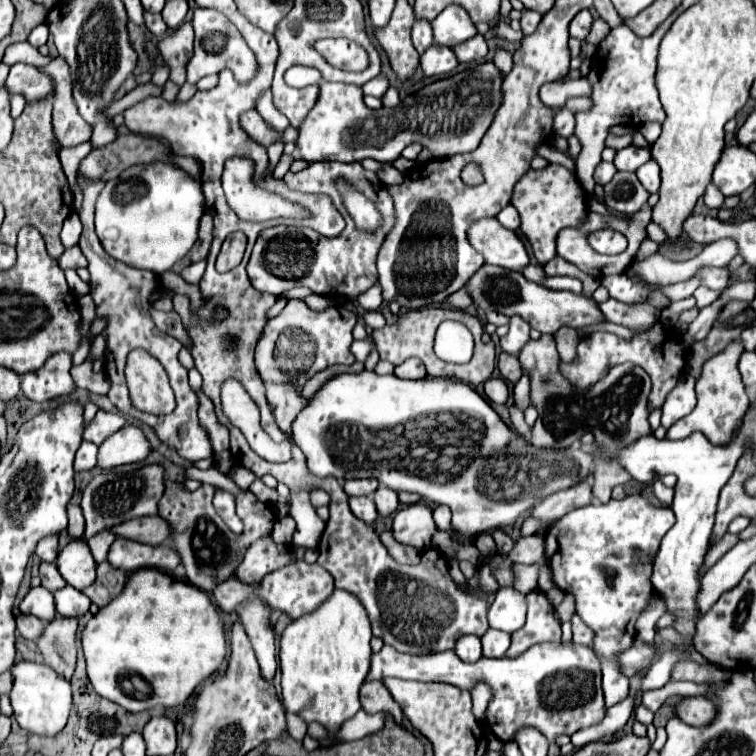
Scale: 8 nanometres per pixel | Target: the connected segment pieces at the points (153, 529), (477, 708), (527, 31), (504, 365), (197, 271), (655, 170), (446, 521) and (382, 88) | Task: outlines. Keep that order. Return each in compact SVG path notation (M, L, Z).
M137 517L133 521L123 521L121 525L109 529L115 537L149 543L149 545L161 545L169 543L169 525L161 517Z
M485 683L475 685L471 689L471 697L473 697L473 715L477 719L485 719L485 709L489 705L489 697L493 697L489 685L485 685Z
M523 9L523 15L521 15L521 31L523 31L523 35L531 35L537 29L539 21L541 21L541 15L537 11Z
M501 353L499 355L499 361L497 361L497 367L503 375L505 381L511 381L511 383L517 383L519 377L523 375L523 369L521 369L521 363L515 355L509 355L509 353Z
M205 259L205 261L199 261L199 263L193 263L193 265L189 265L185 271L181 271L181 277L183 277L187 283L199 283L201 277L203 277L205 265L207 265L207 259Z
M651 159L647 161L645 165L641 165L641 169L635 171L637 179L641 181L641 185L649 191L649 193L657 193L659 191L659 183L661 183L661 177L659 177L659 165Z
M437 505L435 511L433 511L433 517L435 517L435 523L439 529L443 531L451 531L451 509L447 505Z
M380 73L378 76L367 82L362 86L362 91L364 95L369 95L369 93L379 99L381 99L389 87L389 82L387 77Z

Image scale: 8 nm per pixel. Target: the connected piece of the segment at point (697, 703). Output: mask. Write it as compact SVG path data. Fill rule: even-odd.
M683 697L675 707L673 707L675 715L693 727L701 727L713 721L713 717L717 715L717 705L713 701L709 701L707 697Z

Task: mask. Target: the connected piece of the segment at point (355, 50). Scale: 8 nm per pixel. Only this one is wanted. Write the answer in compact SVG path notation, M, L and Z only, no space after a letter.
M321 39L313 45L329 65L343 71L363 71L369 67L367 51L349 39Z

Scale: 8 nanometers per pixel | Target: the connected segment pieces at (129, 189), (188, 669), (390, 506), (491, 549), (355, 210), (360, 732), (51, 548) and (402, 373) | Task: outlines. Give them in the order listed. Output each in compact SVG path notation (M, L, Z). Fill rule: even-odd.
M167 163L135 165L125 169L117 179L109 179L95 203L95 231L103 249L117 261L129 263L137 269L147 269L157 275L169 271L179 259L183 259L197 241L199 219L205 209L205 197L201 185L183 169Z
M157 569L131 573L125 589L87 621L81 645L93 689L127 711L185 703L195 687L219 669L227 653L221 615L209 595ZM131 673L143 677L145 687L131 689L121 683Z
M379 485L379 489L373 493L373 501L375 501L375 507L379 511L379 515L387 517L391 513L397 511L399 507L399 499L397 499L397 493L385 485Z
M487 533L480 534L474 541L482 556L489 556L496 551L496 545L491 535Z
M345 183L341 185L341 193L343 193L343 199L345 199L345 207L351 213L353 221L357 223L359 229L369 231L369 229L375 229L379 225L381 215L379 215L379 211L375 209L375 205L369 199L365 199L361 193L353 191Z
M361 709L355 717L345 721L345 725L341 725L341 733L337 733L337 739L339 741L353 741L353 739L361 739L365 735L371 735L383 727L385 715L387 713L369 715Z
M55 535L43 537L43 539L37 543L35 555L37 555L41 561L49 561L49 563L55 561L55 557L57 557L57 537L55 537Z
M407 359L405 363L397 365L395 375L401 377L401 379L423 379L423 377L427 377L425 367L419 359Z

